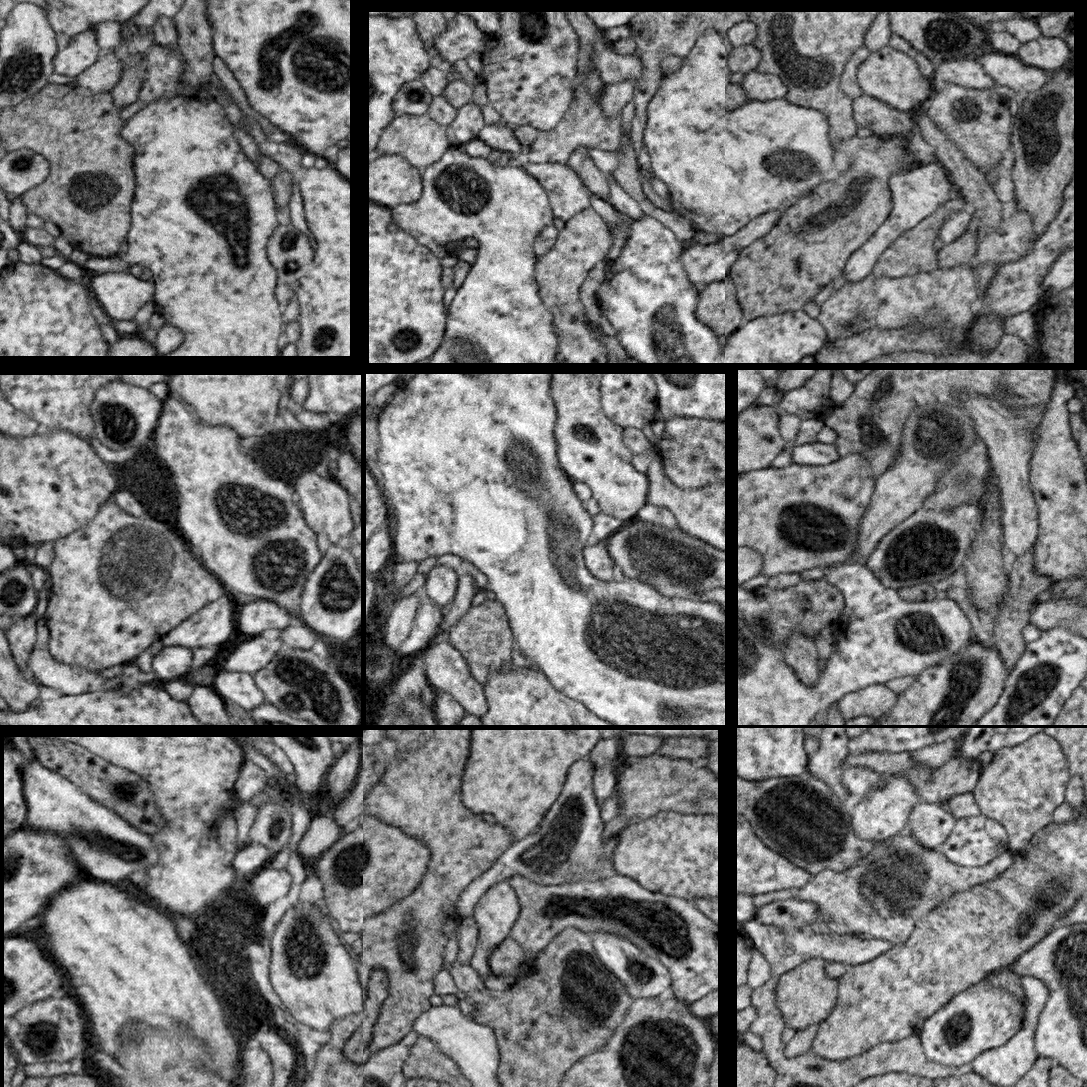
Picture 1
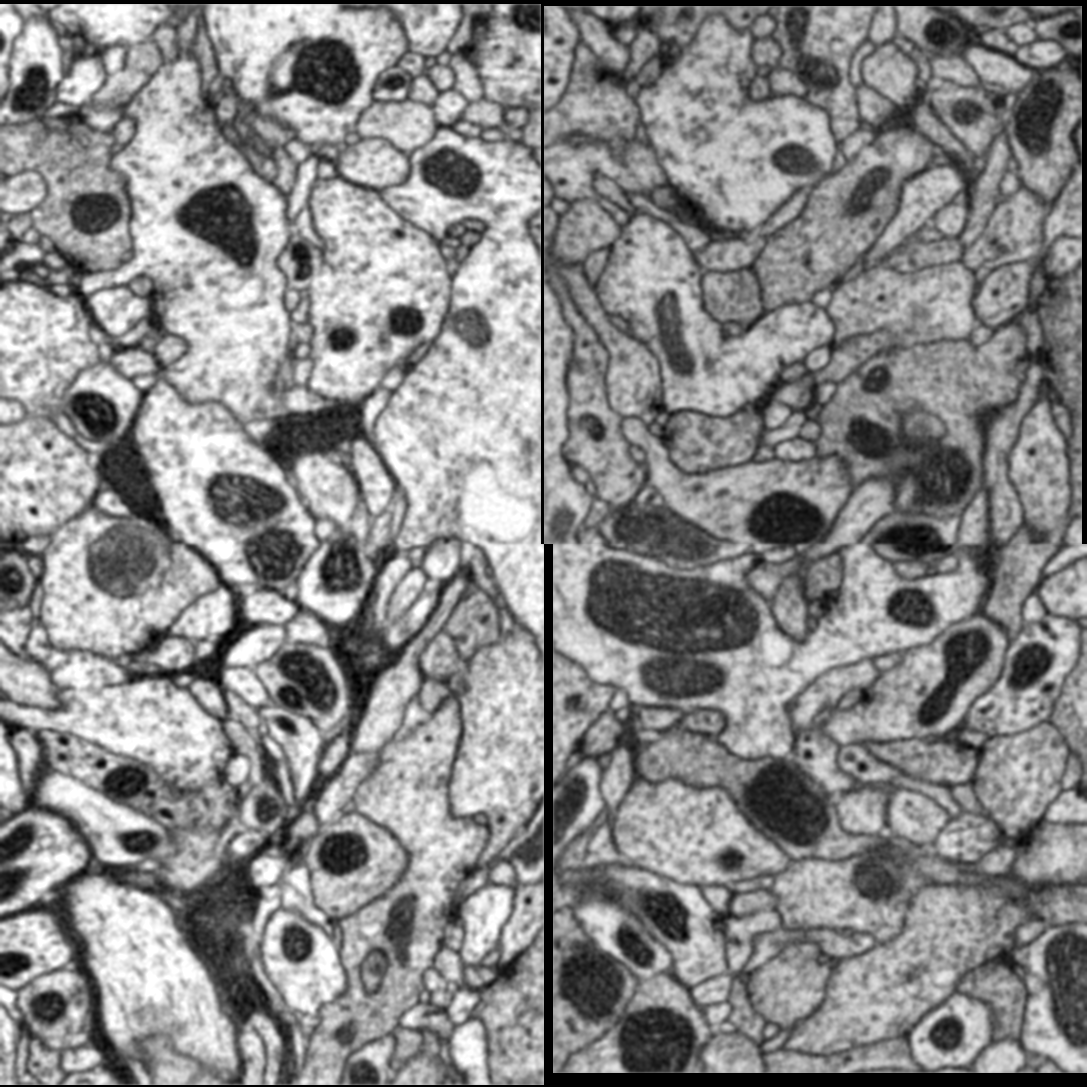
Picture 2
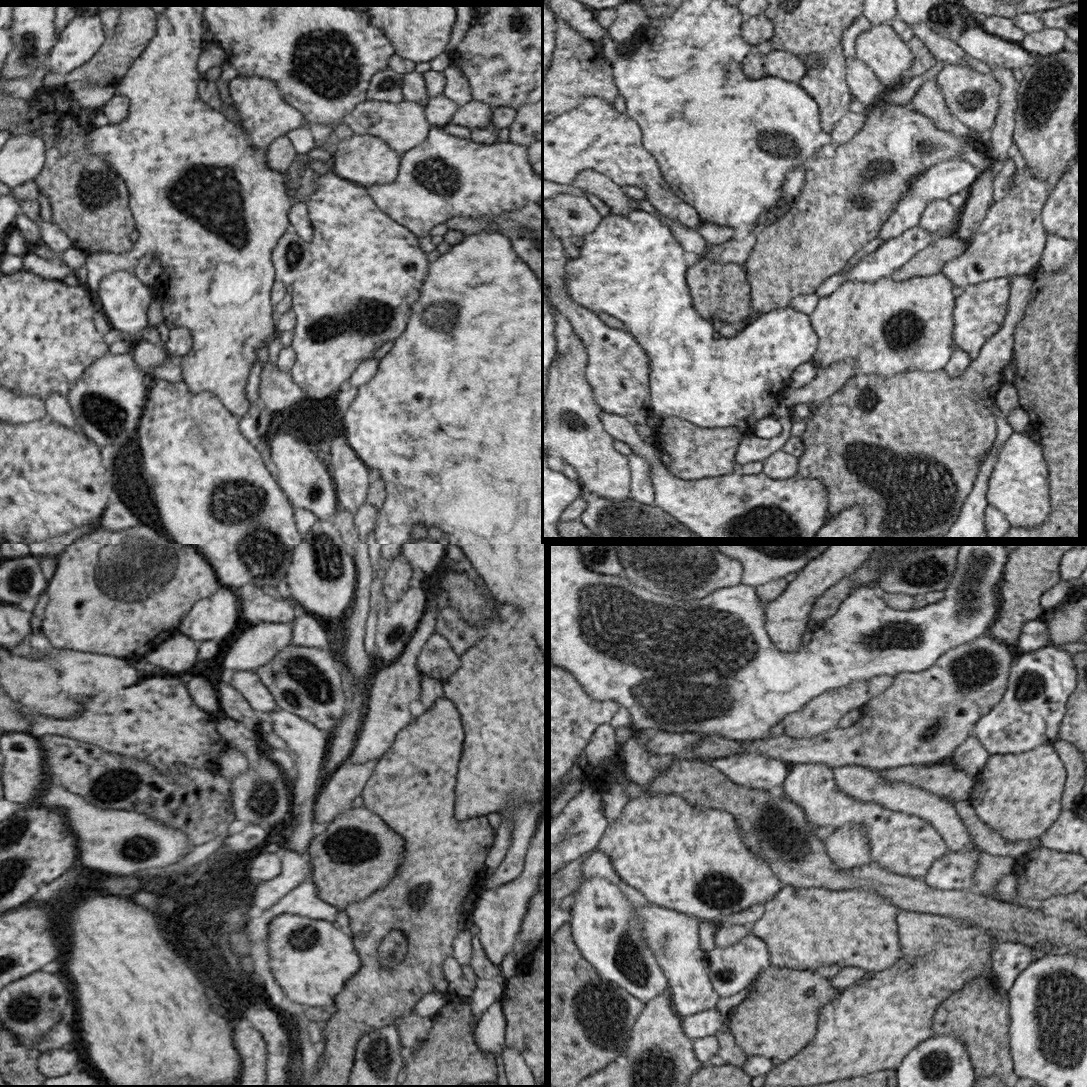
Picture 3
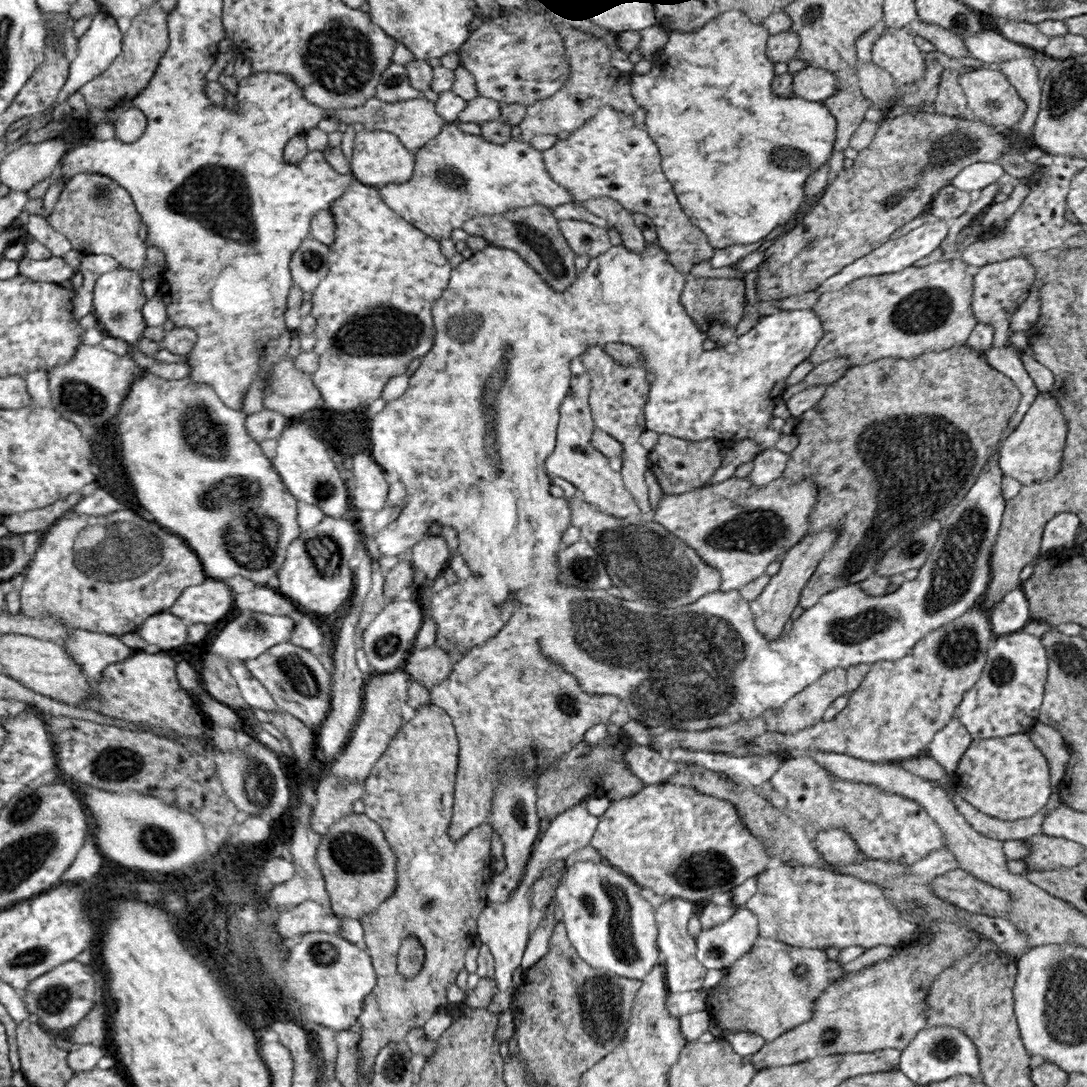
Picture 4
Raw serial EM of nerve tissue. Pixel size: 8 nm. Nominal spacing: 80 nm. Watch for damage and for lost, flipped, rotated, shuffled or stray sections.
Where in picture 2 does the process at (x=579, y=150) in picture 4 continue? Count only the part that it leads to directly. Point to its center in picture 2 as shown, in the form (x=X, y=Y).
(x=569, y=167)

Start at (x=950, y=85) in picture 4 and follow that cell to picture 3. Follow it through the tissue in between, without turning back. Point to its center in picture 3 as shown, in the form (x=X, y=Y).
(x=929, y=102)

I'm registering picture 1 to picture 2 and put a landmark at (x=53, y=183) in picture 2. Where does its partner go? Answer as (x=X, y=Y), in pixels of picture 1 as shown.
(x=46, y=159)

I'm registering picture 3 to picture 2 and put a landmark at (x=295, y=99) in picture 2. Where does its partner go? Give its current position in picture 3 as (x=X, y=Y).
(x=293, y=88)

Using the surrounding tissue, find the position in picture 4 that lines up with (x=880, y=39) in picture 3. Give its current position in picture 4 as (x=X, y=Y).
(x=903, y=52)

